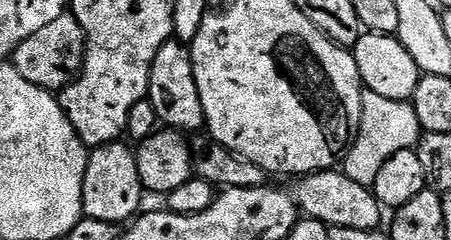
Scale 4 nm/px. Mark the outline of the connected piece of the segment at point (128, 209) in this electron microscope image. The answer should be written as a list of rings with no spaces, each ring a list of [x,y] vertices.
[[[117,140],[95,147],[89,153],[86,176],[82,184],[83,217],[124,224],[141,213],[140,201],[146,198],[146,191],[138,176],[133,147],[123,146],[122,143],[123,141]]]

